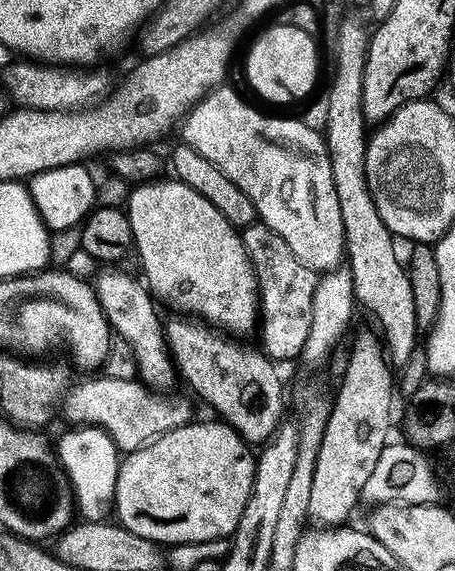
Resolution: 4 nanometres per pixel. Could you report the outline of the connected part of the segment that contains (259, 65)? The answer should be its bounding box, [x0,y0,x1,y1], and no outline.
[246,21,318,103]

